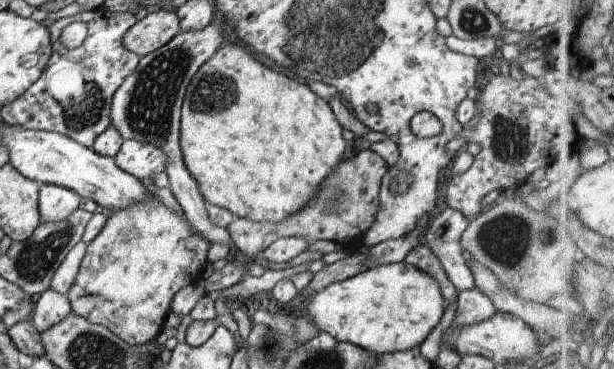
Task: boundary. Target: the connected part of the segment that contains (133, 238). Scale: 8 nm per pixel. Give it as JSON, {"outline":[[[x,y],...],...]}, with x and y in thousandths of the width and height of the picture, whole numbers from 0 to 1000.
{"outline":[[[239,534],[233,545],[215,550],[204,566],[187,569],[187,580],[176,588],[171,615],[164,631],[142,667],[138,696],[132,710],[132,724],[127,734],[125,756],[109,797],[112,821],[117,832],[117,848],[145,867],[150,878],[158,878],[174,889],[184,908],[189,908],[195,921],[212,935],[231,935],[254,919],[269,886],[270,859],[277,851],[277,832],[283,805],[303,778],[321,767],[329,753],[331,724],[339,710],[337,691],[342,675],[342,661],[326,640],[321,640],[311,626],[306,602],[288,575],[270,564],[259,542],[261,537]]]}

